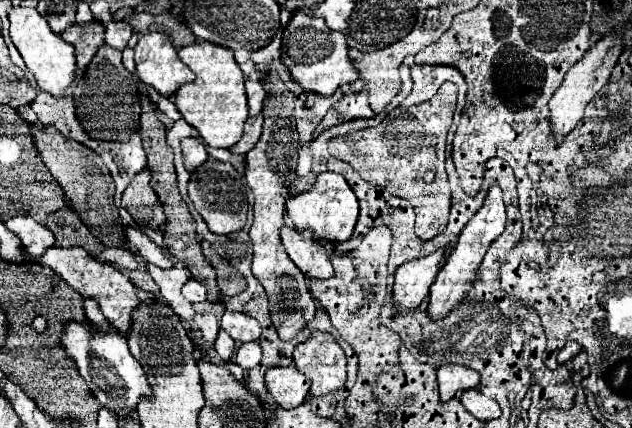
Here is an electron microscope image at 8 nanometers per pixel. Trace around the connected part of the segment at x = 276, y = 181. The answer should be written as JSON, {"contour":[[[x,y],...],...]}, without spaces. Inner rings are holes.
{"contour":[[[257,65],[263,73],[265,101],[263,101],[263,133],[259,143],[245,155],[245,179],[255,195],[255,221],[249,231],[253,243],[253,275],[261,281],[269,295],[269,309],[273,325],[281,339],[291,339],[297,335],[307,323],[315,317],[315,305],[311,293],[307,289],[307,279],[295,263],[287,257],[279,231],[285,225],[285,203],[291,199],[289,187],[297,177],[297,161],[299,161],[299,135],[295,129],[295,95],[285,87],[279,73],[271,65]]]}

